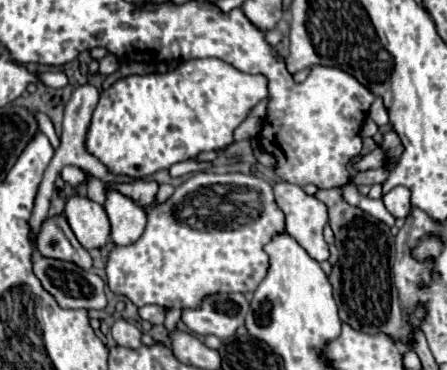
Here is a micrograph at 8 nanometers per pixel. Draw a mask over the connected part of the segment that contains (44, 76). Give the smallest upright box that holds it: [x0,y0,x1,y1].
[36,72,68,89]

